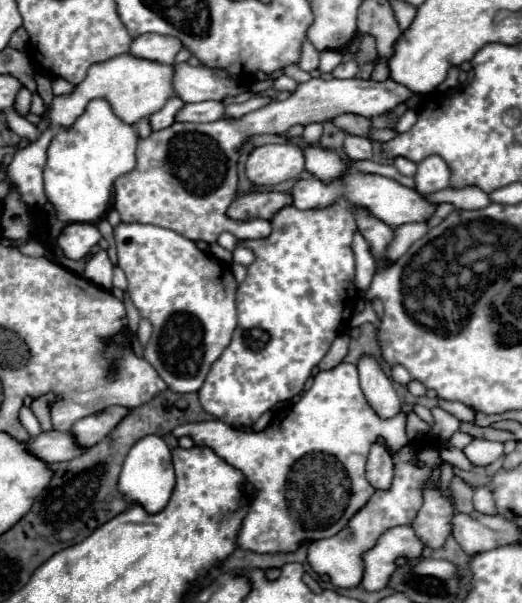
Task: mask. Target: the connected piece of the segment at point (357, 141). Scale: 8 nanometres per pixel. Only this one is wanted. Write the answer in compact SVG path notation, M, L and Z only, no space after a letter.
M348 135L344 141L344 151L354 161L372 159L372 143L370 143L370 139L364 139L364 137Z

